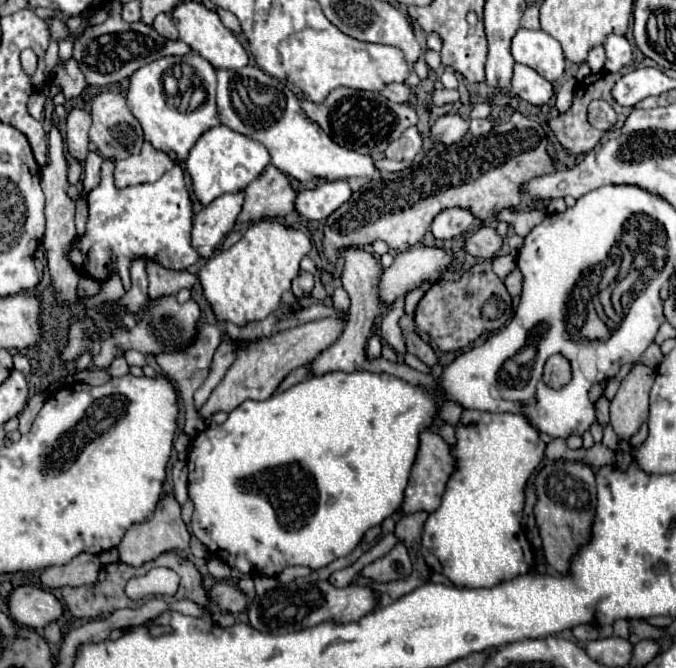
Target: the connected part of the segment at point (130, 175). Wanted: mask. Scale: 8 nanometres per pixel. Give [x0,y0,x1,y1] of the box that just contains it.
[115,141,177,187]

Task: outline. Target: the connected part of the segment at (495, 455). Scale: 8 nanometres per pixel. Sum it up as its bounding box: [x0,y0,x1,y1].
[421,409,545,587]

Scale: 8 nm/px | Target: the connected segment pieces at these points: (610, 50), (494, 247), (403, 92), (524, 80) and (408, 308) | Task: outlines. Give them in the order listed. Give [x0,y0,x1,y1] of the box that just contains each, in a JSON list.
[[603,33,633,73],[463,225,501,259],[381,83,409,103],[511,63,555,105],[403,281,431,315]]

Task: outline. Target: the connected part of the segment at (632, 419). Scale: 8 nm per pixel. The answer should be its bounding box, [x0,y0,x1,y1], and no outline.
[611,363,655,439]

